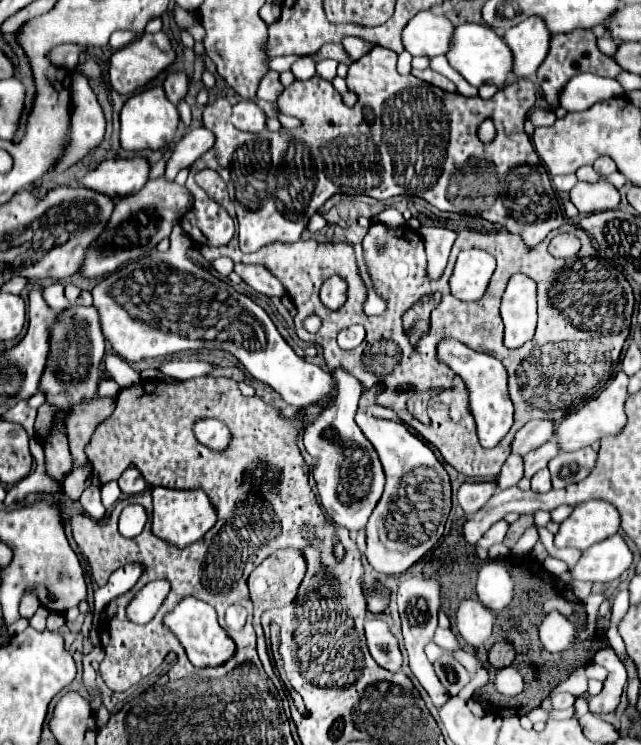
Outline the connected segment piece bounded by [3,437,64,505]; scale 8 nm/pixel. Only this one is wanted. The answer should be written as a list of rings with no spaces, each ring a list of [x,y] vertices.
[[[34,437],[30,439],[30,451],[36,461],[35,472],[30,473],[25,479],[7,491],[3,502],[5,505],[21,501],[29,494],[54,494],[63,491],[64,481],[56,483],[46,473],[43,447]]]

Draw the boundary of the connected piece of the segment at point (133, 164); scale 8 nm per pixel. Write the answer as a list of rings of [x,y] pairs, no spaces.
[[[110,159],[86,173],[78,181],[78,187],[102,191],[102,195],[112,195],[116,201],[134,191],[140,191],[148,181],[148,171],[150,167],[144,159]]]

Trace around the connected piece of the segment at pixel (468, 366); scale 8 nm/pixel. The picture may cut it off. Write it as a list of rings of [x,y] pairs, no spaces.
[[[446,337],[438,343],[436,347],[438,361],[448,365],[464,383],[468,391],[468,401],[470,401],[470,413],[476,421],[476,435],[482,447],[494,447],[498,441],[508,433],[512,427],[512,401],[508,397],[508,371],[500,361],[494,357],[488,357],[484,353],[478,353],[464,345],[458,339]]]

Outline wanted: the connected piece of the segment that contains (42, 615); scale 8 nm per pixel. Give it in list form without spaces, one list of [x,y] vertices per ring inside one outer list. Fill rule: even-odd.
[[[40,607],[36,611],[36,615],[30,619],[30,627],[34,627],[36,631],[44,631],[46,629],[46,617],[48,617],[48,609]]]

